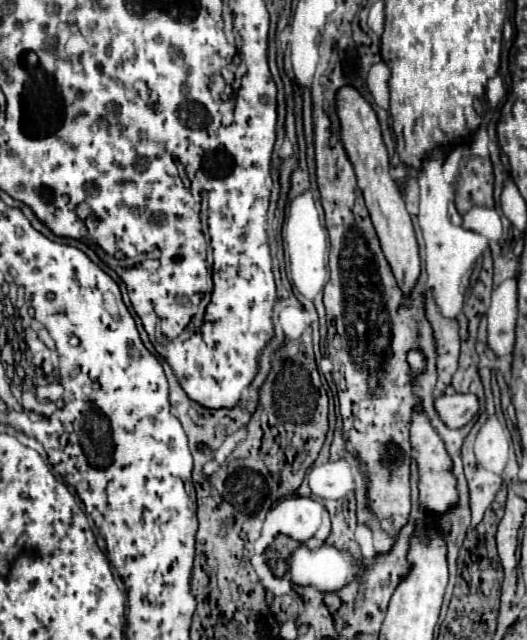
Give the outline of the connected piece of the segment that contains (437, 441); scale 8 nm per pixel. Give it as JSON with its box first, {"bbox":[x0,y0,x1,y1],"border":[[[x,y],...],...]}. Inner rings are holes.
{"bbox":[411,407,457,511],"border":[[[417,407],[413,413],[413,427],[411,427],[411,445],[415,449],[415,459],[419,463],[419,489],[421,489],[421,503],[427,511],[445,511],[457,503],[457,489],[455,477],[451,475],[451,459],[445,451],[445,445],[439,433],[431,427],[429,419]]]}

